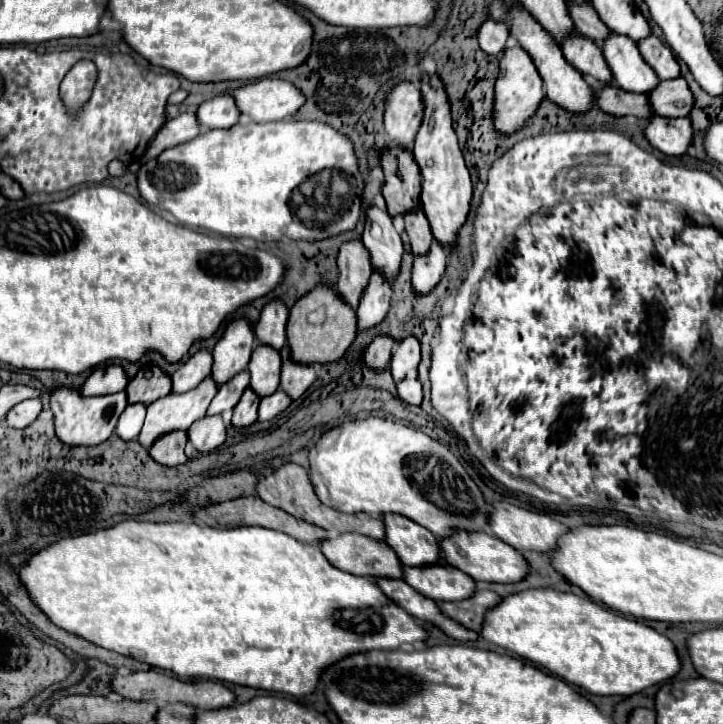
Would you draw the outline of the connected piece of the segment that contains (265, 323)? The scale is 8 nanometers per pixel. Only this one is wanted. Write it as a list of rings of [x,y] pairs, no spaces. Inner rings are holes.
[[[270,301],[264,307],[264,311],[254,327],[254,335],[256,335],[258,343],[270,345],[280,353],[282,347],[286,345],[286,329],[284,329],[286,321],[288,321],[288,309],[280,301]]]

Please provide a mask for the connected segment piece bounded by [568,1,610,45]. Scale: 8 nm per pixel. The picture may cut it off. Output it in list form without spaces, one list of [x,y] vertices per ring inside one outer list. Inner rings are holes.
[[[572,1],[572,3],[568,3],[568,9],[570,9],[570,17],[574,19],[576,31],[580,35],[592,39],[596,45],[606,41],[606,37],[610,35],[610,29],[600,21],[600,17],[596,15],[592,5]]]

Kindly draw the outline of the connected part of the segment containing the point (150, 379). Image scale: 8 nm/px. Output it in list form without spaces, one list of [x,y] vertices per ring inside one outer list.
[[[148,367],[142,369],[128,385],[126,395],[128,403],[144,403],[150,405],[160,397],[166,397],[170,393],[170,377],[160,367]]]

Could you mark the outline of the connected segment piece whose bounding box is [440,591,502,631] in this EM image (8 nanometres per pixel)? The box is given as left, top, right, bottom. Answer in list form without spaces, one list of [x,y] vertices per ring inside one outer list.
[[[476,591],[474,597],[470,597],[470,599],[440,603],[440,607],[444,609],[444,613],[448,613],[448,617],[460,621],[468,629],[480,631],[480,627],[484,625],[486,611],[492,609],[494,605],[498,605],[500,601],[502,601],[502,597],[494,591]]]

